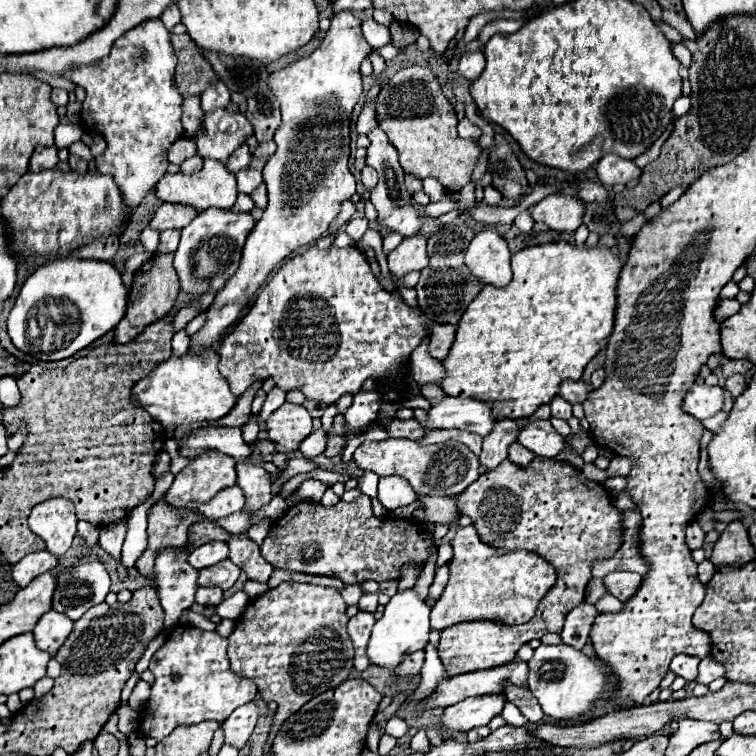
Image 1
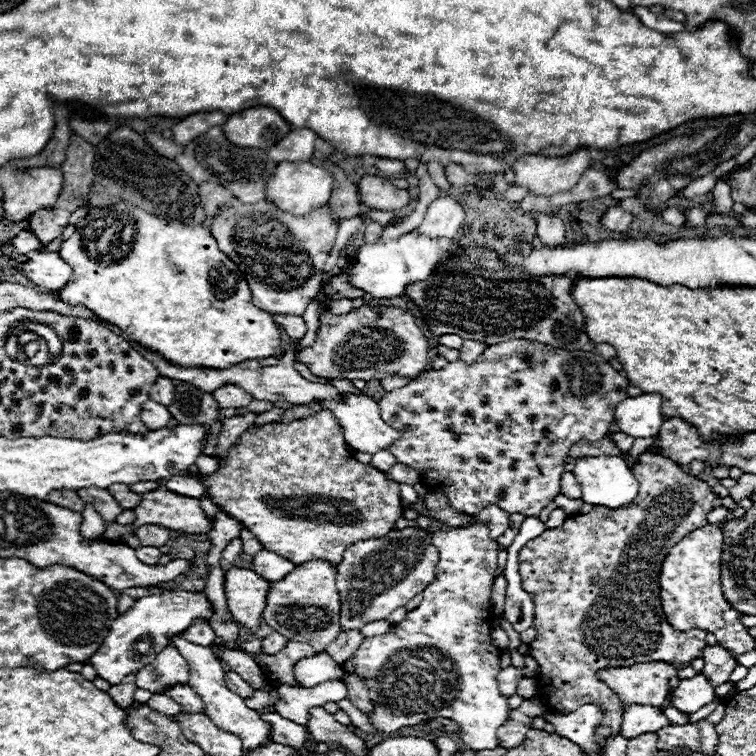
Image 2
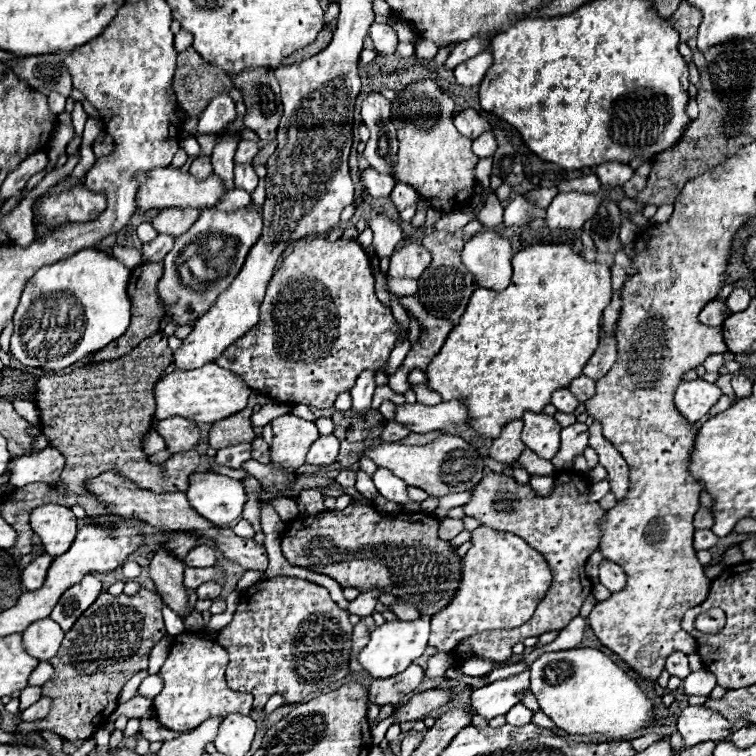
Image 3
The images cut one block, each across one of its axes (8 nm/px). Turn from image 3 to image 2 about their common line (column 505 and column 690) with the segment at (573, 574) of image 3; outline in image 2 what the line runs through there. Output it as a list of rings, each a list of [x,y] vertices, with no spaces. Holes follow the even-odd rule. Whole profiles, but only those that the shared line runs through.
[[[642,454],[632,466],[636,480],[640,482],[640,494],[636,502],[620,508],[608,510],[604,506],[594,506],[588,514],[568,516],[562,526],[544,530],[538,538],[530,540],[518,554],[522,588],[532,594],[534,602],[534,630],[536,638],[528,654],[538,662],[538,694],[544,698],[552,712],[570,714],[584,704],[596,704],[604,710],[604,716],[594,732],[596,742],[604,746],[604,740],[620,734],[624,704],[620,698],[598,678],[598,670],[622,668],[640,662],[668,662],[684,664],[702,656],[706,646],[704,630],[674,630],[660,606],[660,568],[662,560],[674,544],[678,544],[692,530],[706,526],[706,514],[712,510],[712,500],[716,498],[712,486],[690,476],[682,466],[668,462],[658,454]]]

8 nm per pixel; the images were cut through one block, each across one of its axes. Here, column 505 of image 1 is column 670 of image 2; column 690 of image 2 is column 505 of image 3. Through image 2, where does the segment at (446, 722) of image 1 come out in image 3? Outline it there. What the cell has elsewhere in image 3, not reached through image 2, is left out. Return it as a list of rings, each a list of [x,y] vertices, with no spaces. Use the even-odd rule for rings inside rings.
[[[530,670],[508,676],[504,680],[496,680],[484,688],[472,692],[472,708],[478,716],[492,720],[500,714],[508,714],[508,710],[522,700],[522,696],[530,690]]]

